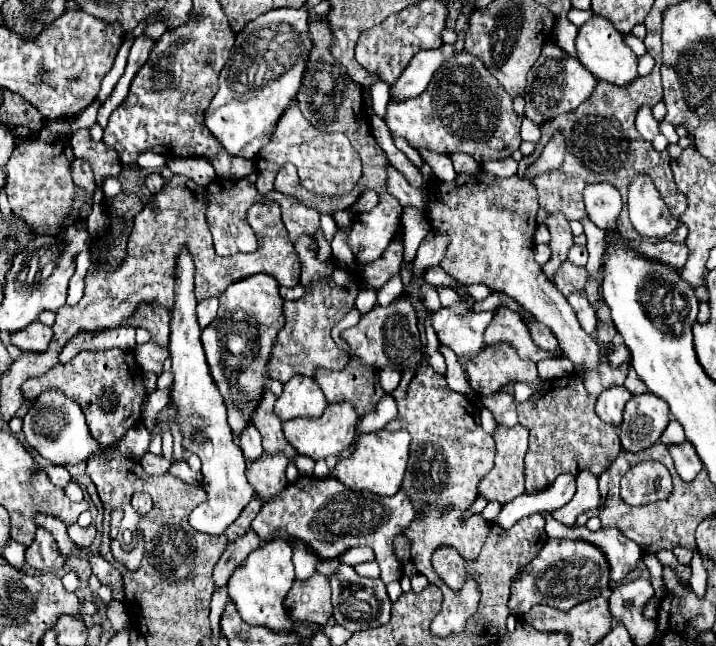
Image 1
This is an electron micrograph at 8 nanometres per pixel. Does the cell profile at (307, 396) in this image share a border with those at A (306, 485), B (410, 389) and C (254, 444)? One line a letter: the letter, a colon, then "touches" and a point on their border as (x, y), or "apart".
A: apart
B: apart
C: apart

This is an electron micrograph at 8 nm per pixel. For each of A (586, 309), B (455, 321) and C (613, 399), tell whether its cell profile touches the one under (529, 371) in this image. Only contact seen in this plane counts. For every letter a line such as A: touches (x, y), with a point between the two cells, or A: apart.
A: apart
B: touches (479, 352)
C: apart

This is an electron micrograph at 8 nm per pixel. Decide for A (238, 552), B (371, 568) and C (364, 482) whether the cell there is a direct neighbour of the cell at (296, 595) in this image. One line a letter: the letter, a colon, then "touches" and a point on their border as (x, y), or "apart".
A: apart
B: apart
C: apart

